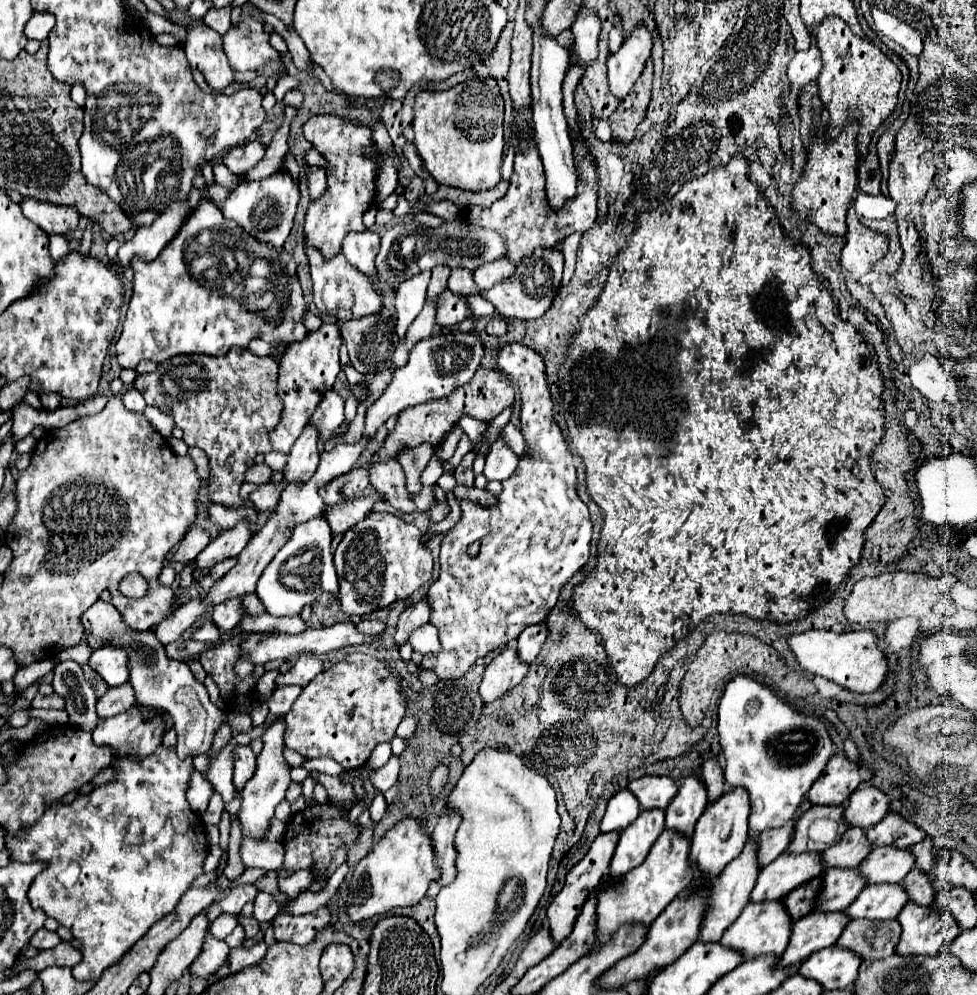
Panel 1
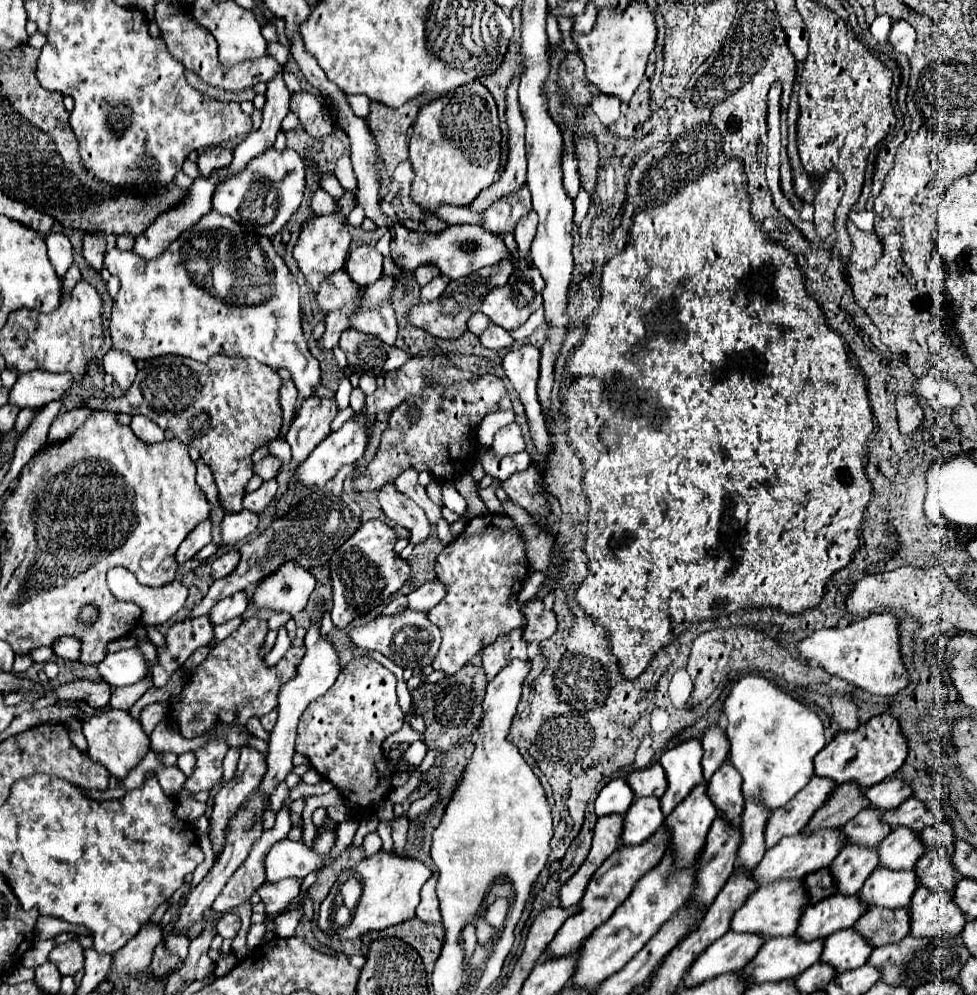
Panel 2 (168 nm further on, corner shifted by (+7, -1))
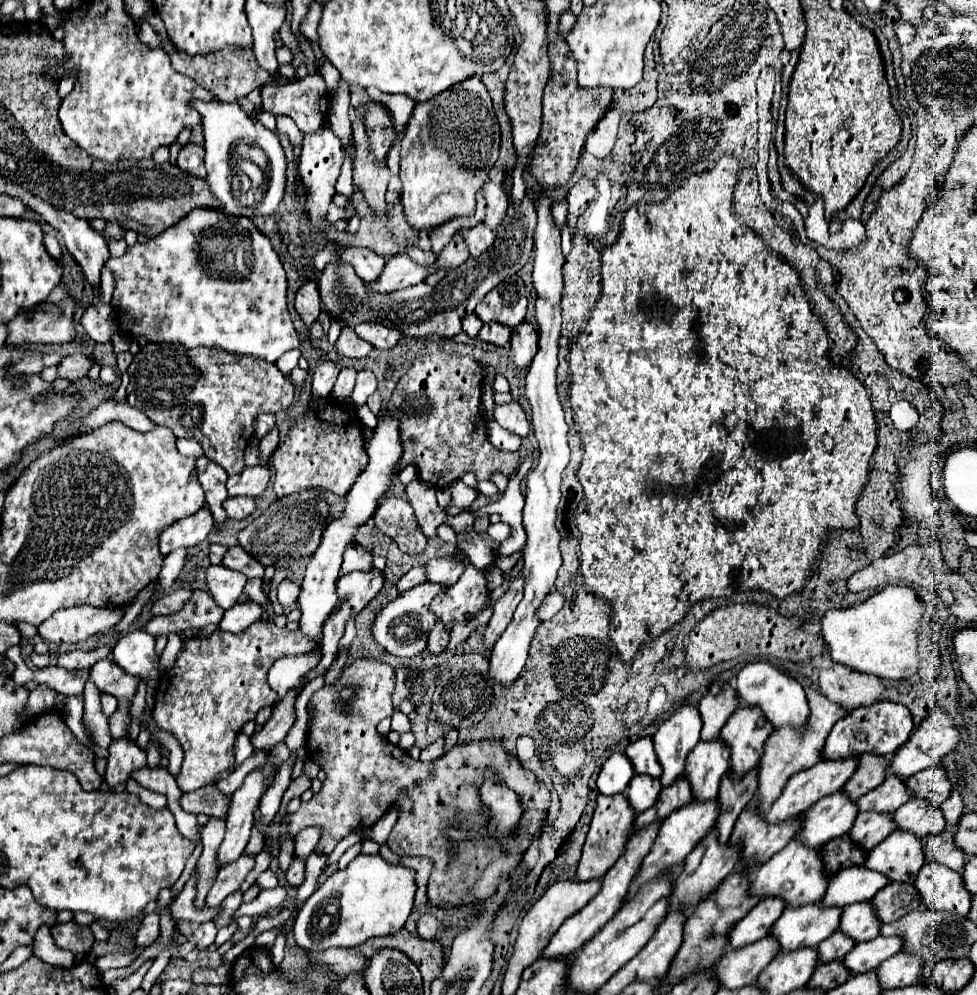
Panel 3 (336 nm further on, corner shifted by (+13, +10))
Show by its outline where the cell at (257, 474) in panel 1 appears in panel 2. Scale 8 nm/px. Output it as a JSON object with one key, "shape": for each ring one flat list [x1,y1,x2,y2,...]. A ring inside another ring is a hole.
{"shape":[[267,455,263,461,259,461,259,463,253,465,253,471,255,471,255,475,259,475,263,481,267,481,267,479,273,479,273,477,277,475,279,463,277,463,271,455]]}

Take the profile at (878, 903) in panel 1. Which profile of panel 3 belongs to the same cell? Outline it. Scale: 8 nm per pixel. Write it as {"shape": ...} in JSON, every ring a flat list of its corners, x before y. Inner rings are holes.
{"shape":[[893,830,865,860,867,868,885,874,891,882,907,884,913,884,923,864,925,848,921,838,905,830]]}

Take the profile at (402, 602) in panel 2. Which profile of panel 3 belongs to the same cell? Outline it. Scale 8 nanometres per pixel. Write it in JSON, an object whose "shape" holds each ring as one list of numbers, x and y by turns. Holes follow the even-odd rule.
{"shape":[[415,566,415,568,411,568,403,578,399,578,397,590,399,590,399,592,405,592,405,590,409,590,409,588,421,584,421,582,427,582,425,568,423,568,423,566]]}

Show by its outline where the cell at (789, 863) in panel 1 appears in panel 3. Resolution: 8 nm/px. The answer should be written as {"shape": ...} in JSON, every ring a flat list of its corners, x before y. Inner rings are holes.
{"shape":[[841,790,819,800,803,814,797,836,811,848,821,848,829,840,847,834,857,816,857,804,849,800,845,790]]}

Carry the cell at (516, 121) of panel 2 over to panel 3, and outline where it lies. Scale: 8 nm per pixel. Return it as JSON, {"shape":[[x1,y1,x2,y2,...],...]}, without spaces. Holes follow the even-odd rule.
{"shape":[[487,182,483,186,483,194,487,200,487,216,485,216,483,224,489,226,491,230,495,230,501,224,501,220,505,218,507,194,503,190,503,184,493,184,493,182]]}

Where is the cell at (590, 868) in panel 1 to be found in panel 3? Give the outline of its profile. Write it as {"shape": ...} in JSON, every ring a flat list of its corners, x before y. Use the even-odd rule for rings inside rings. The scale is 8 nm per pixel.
{"shape":[[625,794,617,796,597,796,597,808,593,812,591,828,583,846,583,856,577,868,577,880,593,880,603,878,605,872,617,862,617,858,623,854,625,844,629,840,629,828,633,828,635,812,627,800]]}

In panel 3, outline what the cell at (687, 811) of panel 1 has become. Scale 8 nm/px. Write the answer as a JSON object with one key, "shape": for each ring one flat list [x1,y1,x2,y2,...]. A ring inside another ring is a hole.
{"shape":[[683,704,679,706,655,732,655,752,663,766,661,784,669,786,685,770,687,754,695,748,701,734,701,714,697,706]]}

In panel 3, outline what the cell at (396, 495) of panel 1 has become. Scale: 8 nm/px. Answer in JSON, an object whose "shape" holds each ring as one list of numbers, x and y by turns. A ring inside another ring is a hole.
{"shape":[[387,498,377,508,373,520,375,520,375,526,383,534,391,536,397,542,397,546,403,554,417,556,425,550,427,538,421,532,409,502,399,500,399,498]]}

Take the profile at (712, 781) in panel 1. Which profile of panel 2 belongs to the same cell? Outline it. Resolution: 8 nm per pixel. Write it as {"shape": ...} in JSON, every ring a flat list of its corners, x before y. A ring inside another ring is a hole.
{"shape":[[715,725,715,727,709,727,709,731,701,739,701,745,703,745,703,759,701,759,703,775,705,775,705,781,711,781,711,775,727,759,729,743,727,743,727,737,725,737,723,729,719,725]]}

